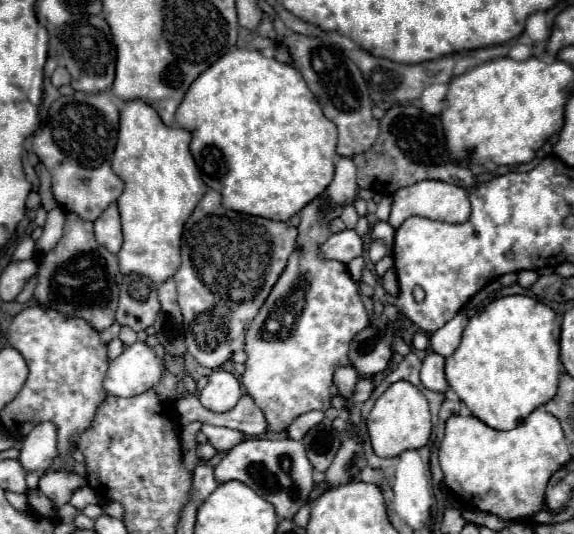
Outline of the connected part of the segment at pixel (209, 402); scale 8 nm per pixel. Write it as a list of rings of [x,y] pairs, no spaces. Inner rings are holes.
[[[219,369],[209,375],[205,389],[199,393],[199,401],[205,409],[223,413],[223,411],[233,409],[237,405],[237,401],[241,399],[241,395],[243,395],[243,391],[241,391],[239,379],[233,373]]]

